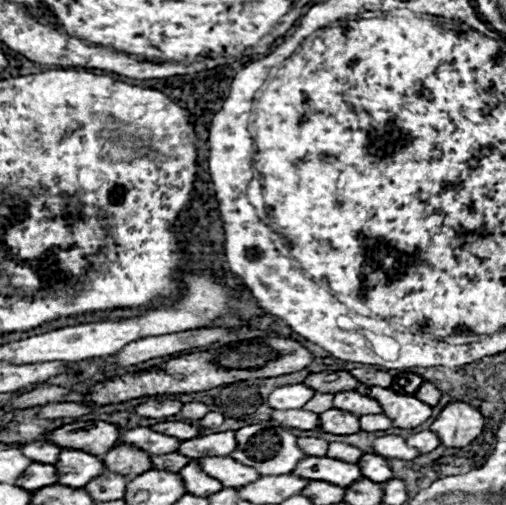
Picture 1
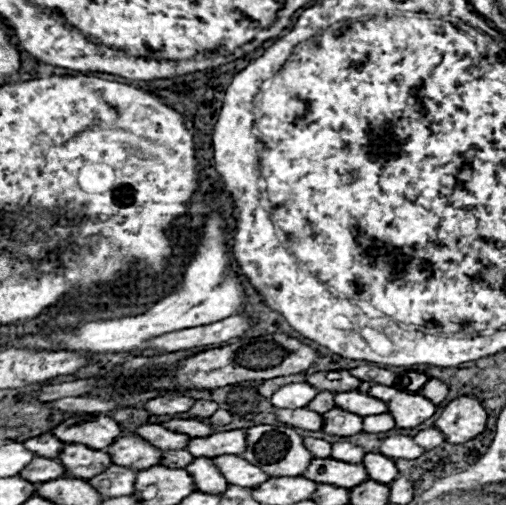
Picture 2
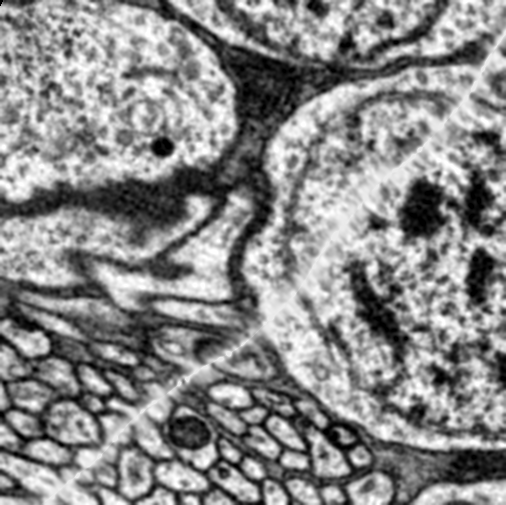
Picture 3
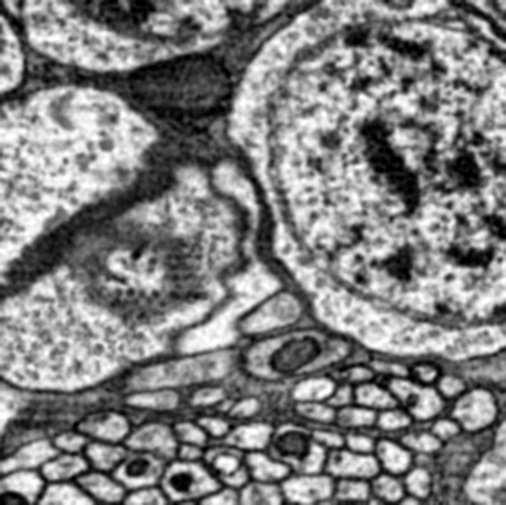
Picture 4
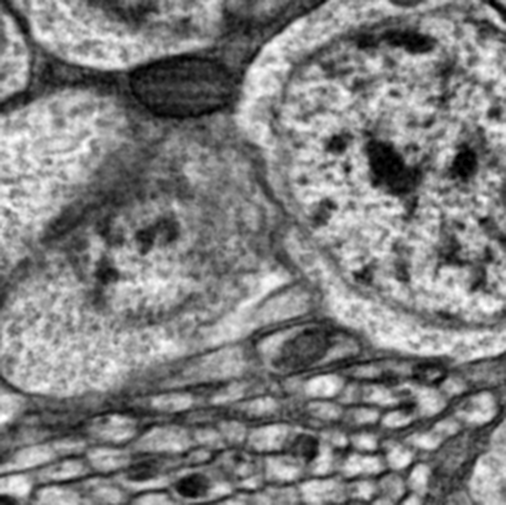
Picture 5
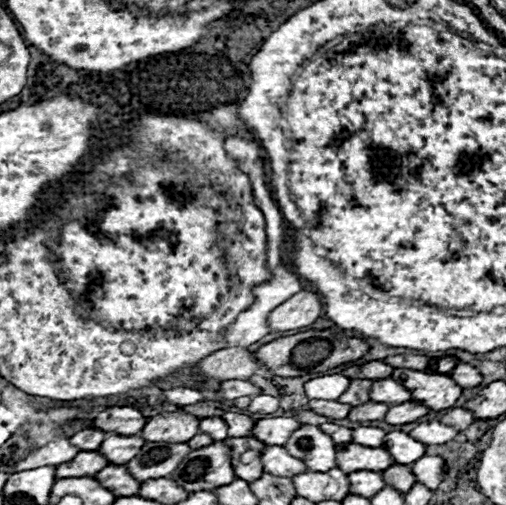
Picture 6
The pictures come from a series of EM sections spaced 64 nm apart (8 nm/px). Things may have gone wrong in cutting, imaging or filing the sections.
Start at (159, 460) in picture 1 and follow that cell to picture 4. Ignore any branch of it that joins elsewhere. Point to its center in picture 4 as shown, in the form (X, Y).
(186, 452)

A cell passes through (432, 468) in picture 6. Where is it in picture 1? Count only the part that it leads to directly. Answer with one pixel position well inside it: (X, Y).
(395, 493)

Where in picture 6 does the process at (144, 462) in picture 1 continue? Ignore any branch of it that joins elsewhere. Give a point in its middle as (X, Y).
(180, 426)

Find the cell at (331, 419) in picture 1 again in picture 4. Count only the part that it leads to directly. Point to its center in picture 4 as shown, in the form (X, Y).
(347, 417)

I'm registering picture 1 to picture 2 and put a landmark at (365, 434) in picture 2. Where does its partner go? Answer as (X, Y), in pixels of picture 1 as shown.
(366, 432)

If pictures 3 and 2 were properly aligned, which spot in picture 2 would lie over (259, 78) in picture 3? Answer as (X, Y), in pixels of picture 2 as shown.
(179, 90)

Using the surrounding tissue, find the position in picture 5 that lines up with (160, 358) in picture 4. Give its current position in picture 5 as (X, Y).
(166, 359)

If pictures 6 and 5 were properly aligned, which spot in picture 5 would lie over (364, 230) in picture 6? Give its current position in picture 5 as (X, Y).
(364, 228)

